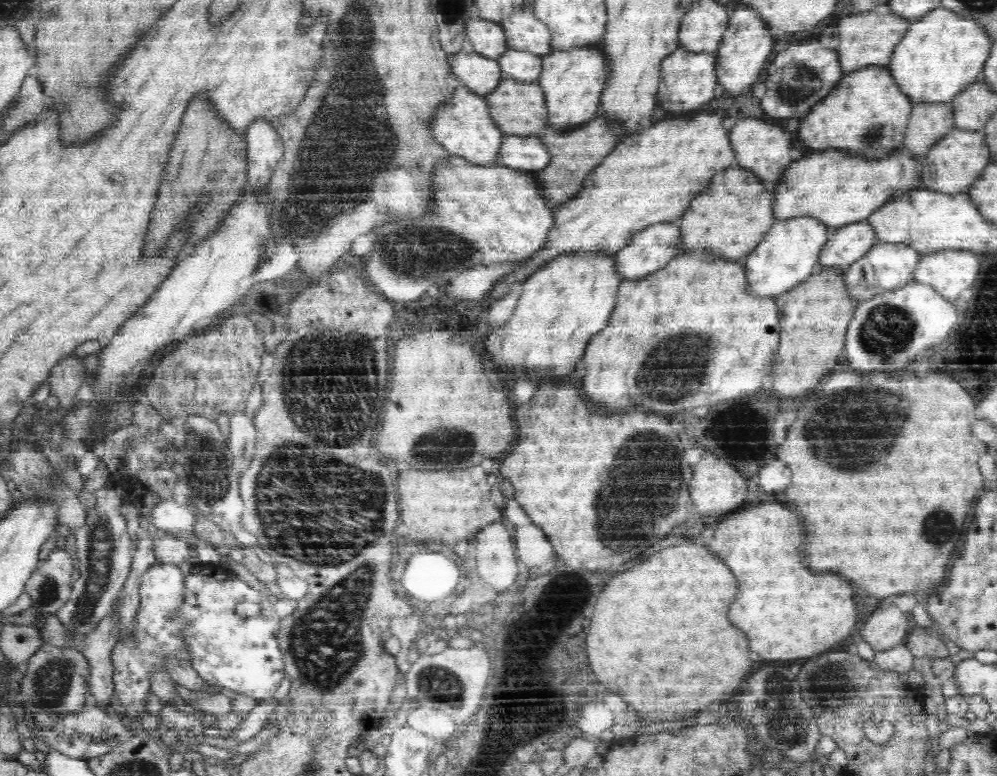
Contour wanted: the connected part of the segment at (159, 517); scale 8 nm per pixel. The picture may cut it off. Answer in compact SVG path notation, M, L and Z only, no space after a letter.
M162 500L154 510L152 510L152 518L160 532L170 532L170 536L180 534L180 532L190 532L194 528L194 512L188 506L182 508L182 504L176 504L174 500Z

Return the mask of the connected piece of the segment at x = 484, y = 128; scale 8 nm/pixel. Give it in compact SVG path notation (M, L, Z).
M455 84L454 94L448 102L438 106L438 110L434 112L434 118L428 125L430 125L430 133L434 135L434 140L444 145L446 152L451 155L458 155L480 166L499 164L498 148L502 146L504 133L490 117L490 109L487 108L484 96L481 97L464 85Z

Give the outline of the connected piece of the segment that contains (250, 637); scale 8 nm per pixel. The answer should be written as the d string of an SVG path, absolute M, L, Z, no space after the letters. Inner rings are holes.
M200 565L185 576L186 600L177 610L185 626L185 646L193 658L191 666L210 685L234 690L256 701L274 697L285 674L277 641L281 618L274 609L274 599L250 588L233 572ZM240 603L258 604L258 614L238 615L236 606Z

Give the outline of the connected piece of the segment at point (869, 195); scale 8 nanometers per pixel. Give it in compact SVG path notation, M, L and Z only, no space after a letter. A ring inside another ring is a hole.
M826 150L822 154L804 156L788 166L778 186L771 190L776 192L772 213L778 220L814 217L833 230L867 220L874 210L890 202L892 196L906 194L916 187L923 187L922 169L919 159L906 152L890 154L890 158L874 162L872 158L850 158L840 150Z

